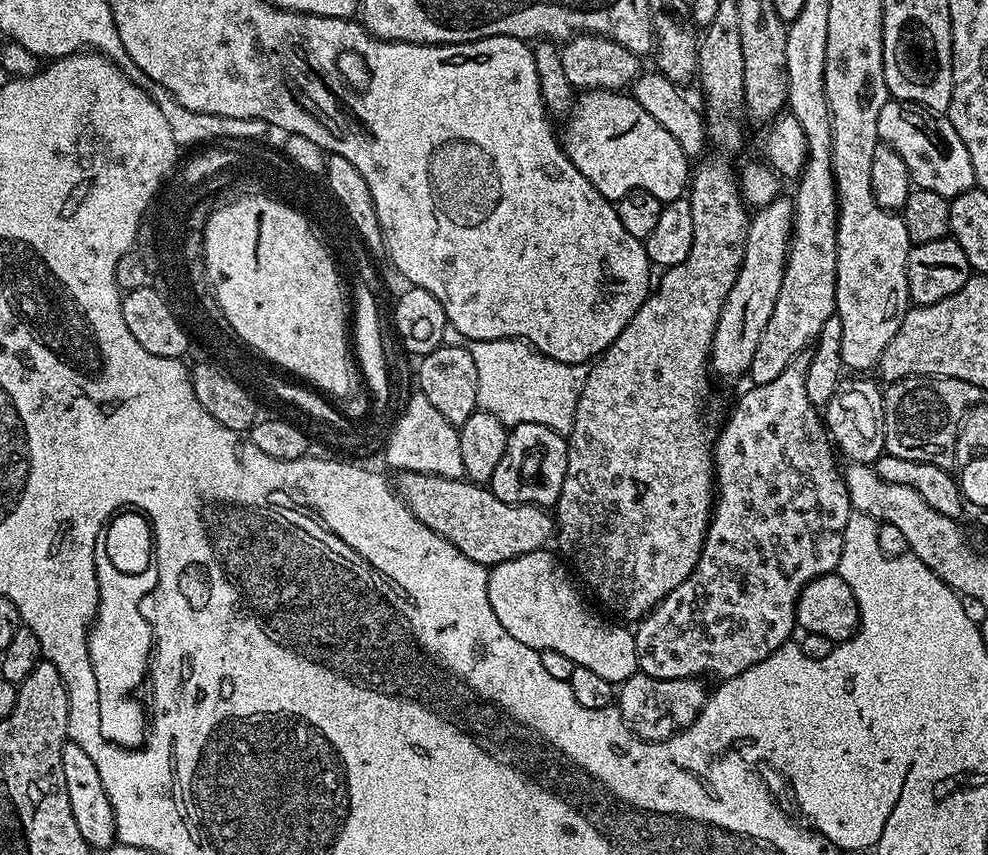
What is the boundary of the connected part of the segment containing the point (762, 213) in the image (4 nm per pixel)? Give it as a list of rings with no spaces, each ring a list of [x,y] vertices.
[[[777,198],[765,208],[751,213],[746,234],[746,250],[742,254],[742,266],[738,270],[738,278],[734,286],[730,286],[730,294],[722,306],[722,314],[718,318],[718,326],[712,339],[712,355],[710,368],[726,379],[744,376],[750,362],[754,358],[754,350],[758,350],[758,342],[762,342],[762,330],[766,330],[766,322],[770,322],[770,314],[774,314],[774,302],[778,302],[778,290],[782,290],[782,278],[788,261],[788,245],[792,243],[792,219],[794,203],[791,199]]]

